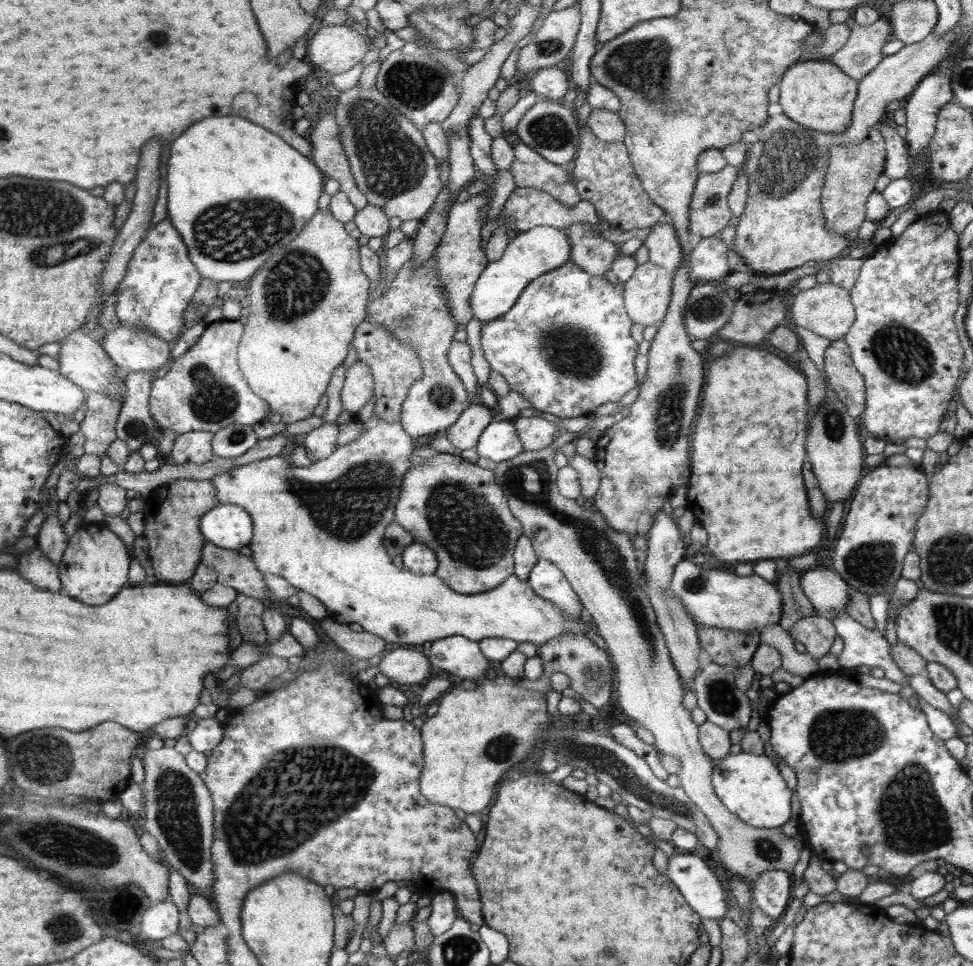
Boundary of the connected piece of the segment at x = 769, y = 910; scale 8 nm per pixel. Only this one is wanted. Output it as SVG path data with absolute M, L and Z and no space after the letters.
M783 870L762 872L750 889L753 905L766 916L780 921L792 900L792 873Z

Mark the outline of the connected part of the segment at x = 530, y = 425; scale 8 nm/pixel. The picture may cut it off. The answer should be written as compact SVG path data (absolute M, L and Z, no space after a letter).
M519 417L513 422L524 451L542 450L550 446L558 435L558 426L542 417Z

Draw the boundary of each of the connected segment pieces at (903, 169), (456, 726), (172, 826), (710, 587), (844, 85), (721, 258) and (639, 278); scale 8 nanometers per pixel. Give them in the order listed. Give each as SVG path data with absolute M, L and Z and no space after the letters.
M881 122L878 129L885 140L885 149L887 152L884 174L891 180L908 177L910 171L910 160L907 154L906 142L898 134L895 126L890 123Z
M508 675L482 678L473 690L458 686L443 693L438 711L428 717L420 728L425 762L419 780L420 792L426 800L448 806L454 811L462 810L466 815L486 816L484 808L490 806L498 780L502 780L502 776L506 776L514 764L524 761L532 753L538 739L549 734L551 728L546 710L546 695L526 690L518 681L520 679Z
M142 744L139 753L146 773L146 779L140 785L146 797L146 822L142 823L142 827L158 841L167 865L177 870L188 883L202 890L204 896L214 898L211 890L214 879L211 860L214 808L209 790L199 774L187 766L185 756L175 748L149 750Z
M685 557L674 566L674 574L672 574L668 589L670 589L668 593L676 593L680 597L686 613L692 617L696 626L706 625L738 631L754 631L756 629L762 632L766 626L779 623L780 617L782 617L782 594L778 592L778 586L756 573L749 576L738 576L738 574L726 570L722 572L722 570L706 569Z
M818 58L796 62L786 70L778 85L781 90L779 103L792 122L824 134L840 134L850 126L859 81L844 74L834 64Z
M718 236L702 238L694 250L690 252L687 267L690 272L703 282L718 282L730 273L726 259L729 246Z
M651 261L638 265L632 277L622 284L626 314L633 324L658 326L669 308L673 276Z

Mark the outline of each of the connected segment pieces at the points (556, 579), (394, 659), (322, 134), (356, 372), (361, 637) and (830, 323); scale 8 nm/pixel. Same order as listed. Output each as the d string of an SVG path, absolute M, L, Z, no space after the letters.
M539 559L530 571L527 583L540 598L558 606L562 616L574 622L581 620L582 603L558 566L549 560Z
M396 648L388 653L384 652L384 657L379 663L380 672L389 678L392 684L413 685L429 680L436 674L428 658L421 652Z
M326 113L312 122L310 143L312 143L311 161L322 171L325 178L339 182L339 190L347 194L348 200L358 210L369 204L363 191L361 191L350 172L350 164L342 146L340 126L333 113Z
M358 359L346 369L345 383L341 390L341 402L346 412L355 413L374 396L375 384L370 367Z
M332 616L322 620L313 619L335 644L354 659L366 660L386 650L387 642L375 634L352 631L347 624L340 623Z
M818 283L810 290L802 290L792 300L792 321L801 328L811 331L820 339L830 342L841 342L855 322L855 307L852 305L849 292L840 286L828 283Z

